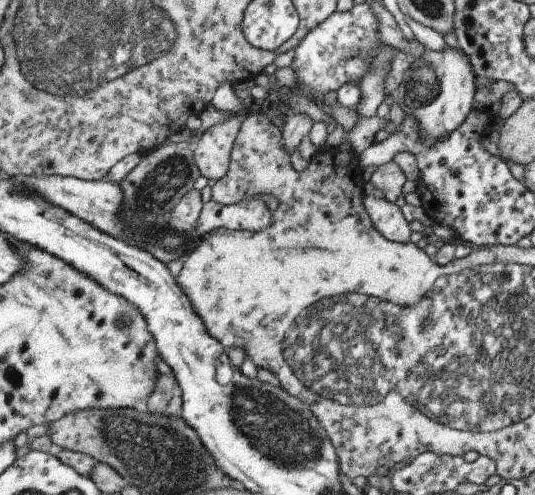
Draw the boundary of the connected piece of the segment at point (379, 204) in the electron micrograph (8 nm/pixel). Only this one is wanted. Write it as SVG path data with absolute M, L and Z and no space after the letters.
M370 195L366 197L366 213L370 215L372 225L378 229L378 233L382 233L384 239L408 243L408 235L410 235L408 223L394 203Z

